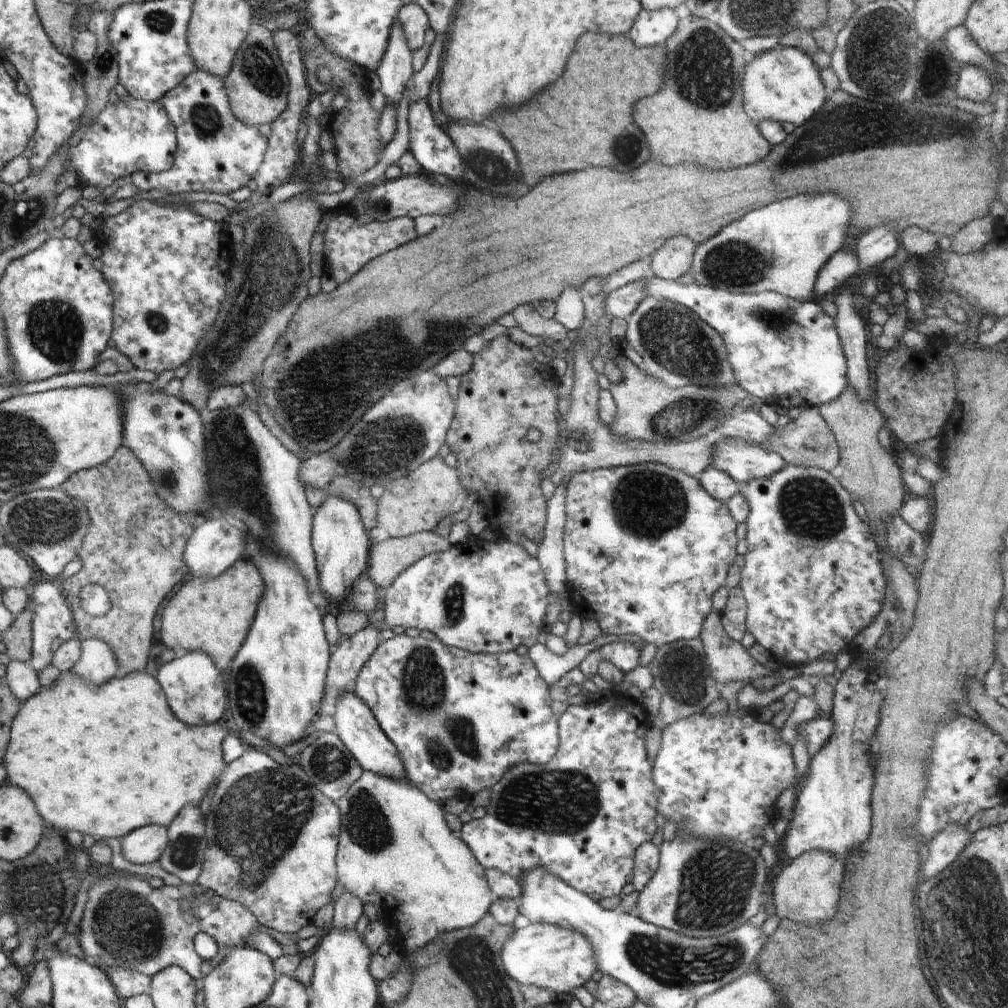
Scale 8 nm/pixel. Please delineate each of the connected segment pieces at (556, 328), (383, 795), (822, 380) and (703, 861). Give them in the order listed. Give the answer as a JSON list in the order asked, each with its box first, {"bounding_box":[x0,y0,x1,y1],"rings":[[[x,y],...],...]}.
[{"bounding_box":[511,304,568,341],"rings":[[[531,304],[520,305],[511,312],[519,326],[526,334],[534,336],[546,336],[556,341],[567,340],[568,331],[558,321],[545,319],[538,314],[538,311]]]},{"bounding_box":[336,771,494,1007],"rings":[[[363,771],[362,776],[354,782],[352,788],[337,802],[337,807],[340,808],[340,832],[338,854],[336,854],[336,870],[338,870],[338,880],[341,884],[340,889],[357,894],[363,900],[364,904],[367,902],[381,904],[382,914],[380,918],[384,920],[388,926],[394,925],[397,930],[399,941],[397,941],[395,945],[399,945],[400,947],[403,964],[399,967],[399,970],[391,980],[386,979],[377,984],[380,1003],[388,1007],[392,1004],[396,1004],[400,999],[403,999],[409,991],[411,983],[411,975],[409,974],[409,970],[411,969],[411,965],[409,964],[410,955],[416,953],[416,950],[427,945],[443,932],[474,926],[486,912],[489,911],[493,902],[494,893],[490,890],[489,884],[487,883],[485,868],[476,860],[476,857],[472,854],[468,845],[448,828],[443,817],[443,812],[438,805],[408,780],[391,779],[384,775]]]},{"bounding_box":[642,274,847,409],"rings":[[[652,274],[643,277],[642,280],[647,286],[647,296],[653,296],[661,301],[670,301],[685,306],[692,312],[696,313],[708,326],[711,326],[723,338],[726,350],[728,351],[728,358],[730,366],[732,367],[735,382],[738,383],[746,392],[749,392],[750,397],[754,398],[758,403],[767,402],[772,404],[775,408],[779,405],[782,408],[792,409],[795,406],[801,407],[818,407],[821,404],[833,401],[842,394],[847,387],[847,362],[844,356],[844,351],[841,347],[840,337],[835,327],[835,319],[827,315],[822,307],[815,301],[808,300],[808,302],[800,302],[796,299],[791,299],[782,296],[780,293],[774,291],[762,291],[759,293],[731,293],[729,290],[715,289],[712,287],[701,287],[696,283],[689,285],[680,284],[677,280],[675,282],[667,282],[667,279],[661,279]]]},{"bounding_box":[634,823,768,936],"rings":[[[682,823],[674,838],[660,845],[658,868],[641,890],[634,913],[647,923],[686,936],[726,934],[760,912],[768,868],[759,851],[734,839],[691,837]]]}]

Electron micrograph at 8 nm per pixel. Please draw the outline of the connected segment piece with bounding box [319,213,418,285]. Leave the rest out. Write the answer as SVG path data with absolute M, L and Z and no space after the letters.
M346 214L332 215L324 232L324 250L319 258L321 266L330 274L338 285L349 281L361 268L374 257L398 248L404 243L414 240L416 233L414 219L410 217L396 217L389 221L371 221L367 224L354 224L352 216Z

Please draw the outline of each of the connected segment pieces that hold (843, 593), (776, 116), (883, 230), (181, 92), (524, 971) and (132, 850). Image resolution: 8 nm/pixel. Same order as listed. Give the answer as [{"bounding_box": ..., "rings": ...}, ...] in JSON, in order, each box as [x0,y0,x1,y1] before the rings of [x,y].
[{"bounding_box":[739,462,886,666],"rings":[[[786,462],[784,468],[769,477],[762,477],[750,481],[741,487],[740,492],[749,504],[749,513],[746,521],[747,551],[744,555],[745,564],[741,568],[739,587],[742,589],[747,608],[745,625],[747,631],[753,634],[756,642],[764,646],[771,657],[785,666],[802,666],[808,662],[817,661],[824,654],[838,654],[841,650],[856,653],[856,645],[852,640],[856,638],[866,626],[870,625],[883,608],[886,596],[886,579],[880,566],[881,557],[873,534],[858,516],[852,502],[854,497],[850,494],[831,473],[820,467],[805,467]]]},{"bounding_box":[742,48,826,125],"rings":[[[799,48],[770,49],[750,56],[742,73],[743,107],[755,123],[775,120],[803,125],[824,106],[826,94],[819,67]]]},{"bounding_box":[856,227,900,268],"rings":[[[875,227],[866,231],[856,242],[856,255],[863,268],[878,268],[887,258],[892,257],[900,235],[893,227]]]},{"bounding_box":[132,70,266,194],"rings":[[[194,70],[176,89],[169,90],[160,99],[170,122],[174,125],[177,151],[172,168],[166,172],[144,174],[138,171],[132,175],[132,182],[140,190],[164,188],[182,192],[216,192],[230,194],[256,174],[258,166],[264,164],[266,138],[258,132],[257,126],[238,119],[232,108],[228,90],[224,84],[226,77],[210,74],[205,70]]]},{"bounding_box":[501,923,599,994],"rings":[[[531,923],[523,929],[516,929],[502,947],[501,961],[506,972],[520,986],[532,985],[560,994],[572,993],[574,988],[582,986],[599,970],[588,937],[574,929],[546,923]]]},{"bounding_box":[121,825,169,864],"rings":[[[146,825],[133,830],[121,839],[122,850],[128,862],[150,864],[160,860],[169,845],[168,828],[164,825]]]}]

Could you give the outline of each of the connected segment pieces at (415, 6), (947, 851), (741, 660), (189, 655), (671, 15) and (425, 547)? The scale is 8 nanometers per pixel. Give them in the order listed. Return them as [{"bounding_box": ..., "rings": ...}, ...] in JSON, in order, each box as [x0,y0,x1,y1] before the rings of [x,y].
[{"bounding_box":[397,2,430,50],"rings":[[[416,2],[402,5],[397,18],[404,27],[412,50],[424,46],[424,34],[430,28],[429,18],[424,9]]]},{"bounding_box":[922,823,973,878],"rings":[[[950,823],[945,829],[934,835],[928,842],[930,856],[922,861],[925,878],[941,873],[951,865],[951,862],[964,850],[971,841],[973,834],[966,829],[966,825]]]},{"bounding_box":[699,608,775,687],"rings":[[[713,608],[710,610],[710,614],[706,616],[704,624],[702,624],[702,632],[700,632],[699,637],[702,640],[711,675],[719,687],[726,684],[726,682],[742,682],[744,685],[751,684],[756,678],[775,675],[771,668],[766,665],[760,665],[760,663],[755,661],[741,643],[736,642],[729,636],[726,637],[722,622],[720,622],[719,612],[716,612]]]},{"bounding_box":[158,651,227,725],"rings":[[[202,651],[179,653],[177,658],[165,663],[158,672],[158,682],[169,698],[173,713],[187,725],[211,725],[222,716],[226,708],[227,690],[224,690],[218,666]]]},{"bounding_box":[630,9,678,46],"rings":[[[642,9],[634,19],[630,36],[636,46],[658,46],[674,34],[678,23],[677,14],[672,9]]]},{"bounding_box":[365,531,450,589],"rings":[[[422,531],[407,537],[388,537],[372,545],[365,573],[378,588],[386,589],[403,570],[424,555],[440,553],[450,547],[448,539],[432,531]]]}]

